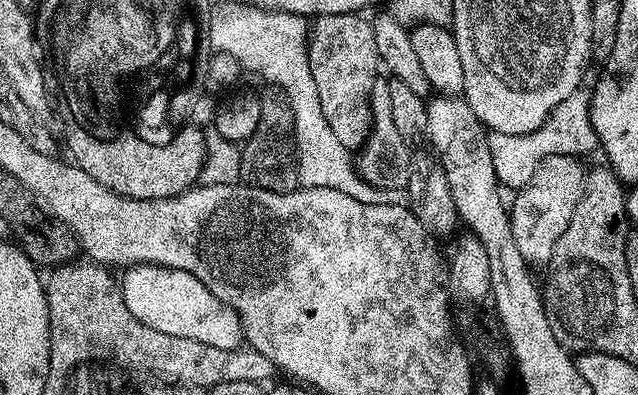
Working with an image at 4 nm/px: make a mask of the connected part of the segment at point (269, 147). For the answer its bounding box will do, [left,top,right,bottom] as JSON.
[240,90,300,192]

